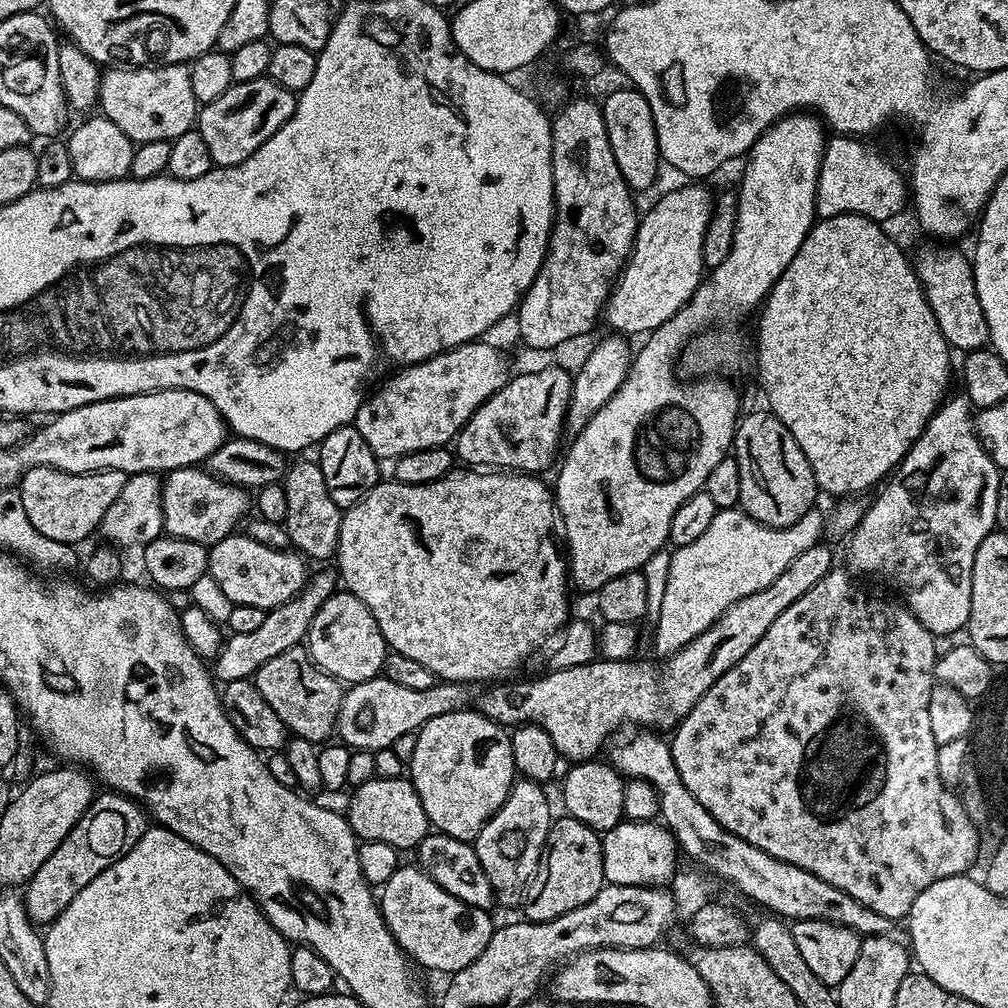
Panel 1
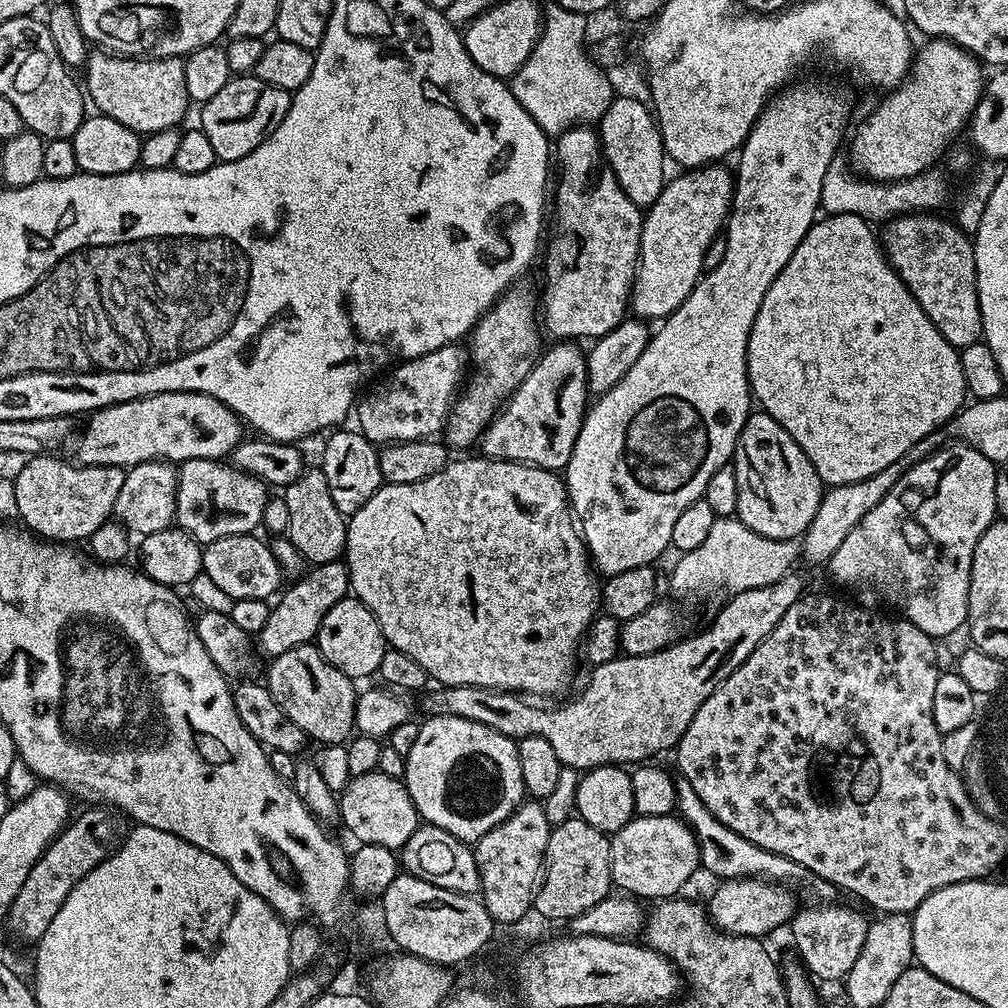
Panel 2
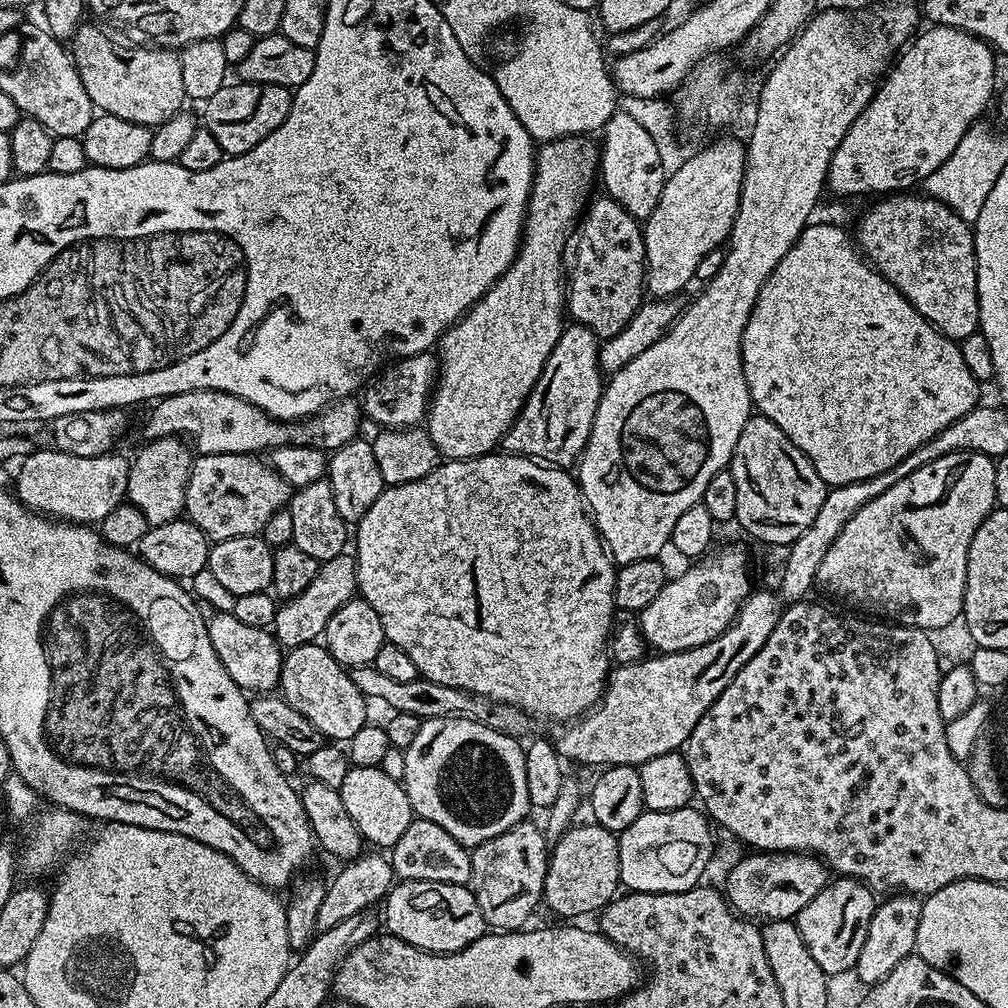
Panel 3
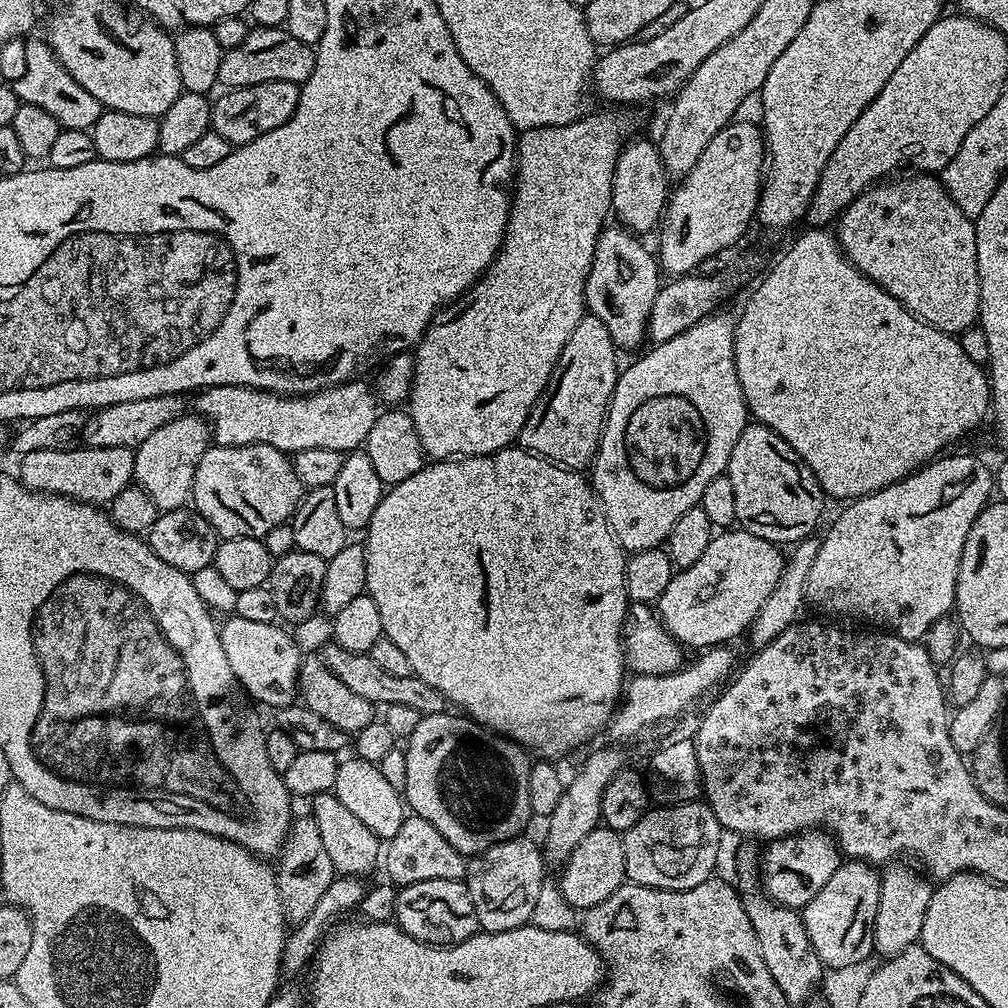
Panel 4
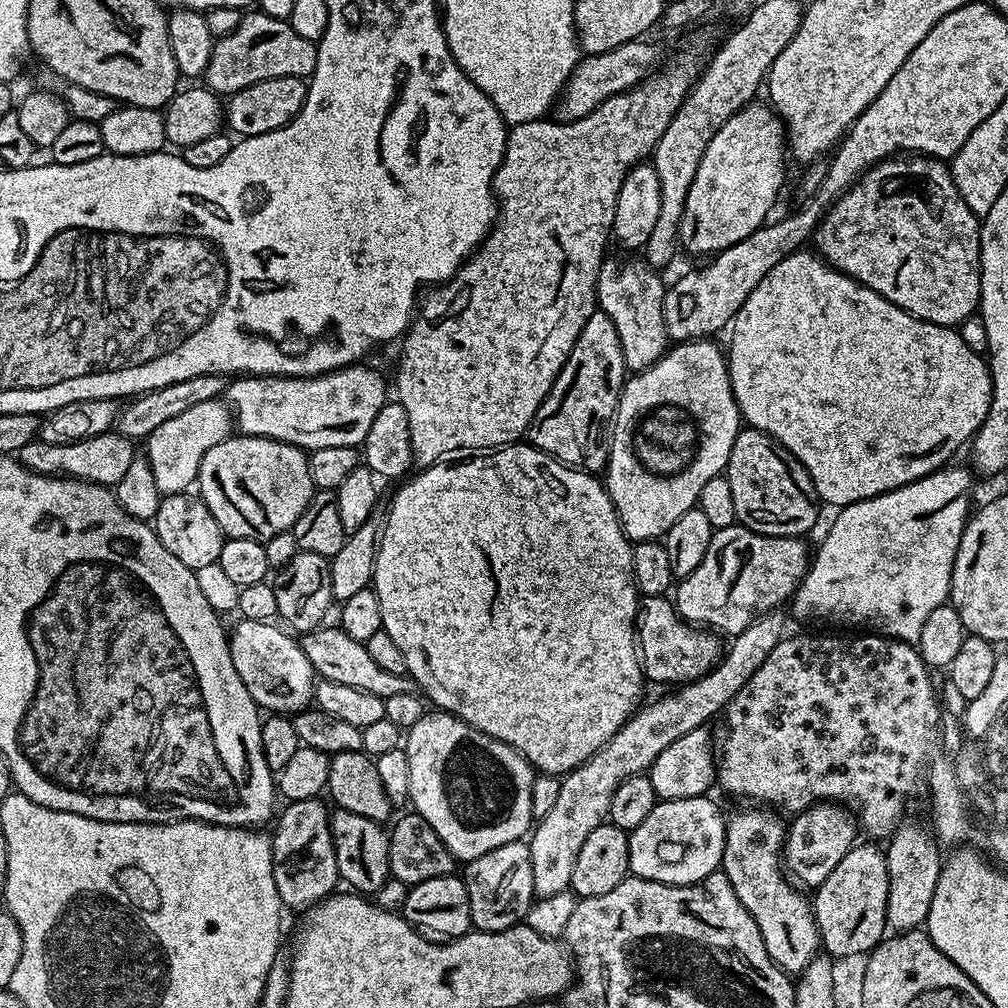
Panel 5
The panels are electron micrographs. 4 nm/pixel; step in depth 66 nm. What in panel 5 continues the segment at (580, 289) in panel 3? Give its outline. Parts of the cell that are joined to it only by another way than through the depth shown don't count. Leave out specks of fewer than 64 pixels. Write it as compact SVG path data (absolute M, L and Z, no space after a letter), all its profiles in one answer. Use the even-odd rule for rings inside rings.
M608 258L605 259L596 279L596 303L599 311L606 313L610 322L614 322L614 330L618 330L618 338L622 342L624 367L632 374L646 370L654 362L658 362L670 347L668 331L664 325L666 284L665 281L660 281L660 276L661 273L657 269L651 268L643 259L612 260L612 258Z

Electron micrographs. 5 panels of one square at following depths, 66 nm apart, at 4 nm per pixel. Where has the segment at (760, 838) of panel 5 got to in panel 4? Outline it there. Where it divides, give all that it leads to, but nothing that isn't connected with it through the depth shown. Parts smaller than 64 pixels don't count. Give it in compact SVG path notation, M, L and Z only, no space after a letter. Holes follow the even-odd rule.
M744 848L737 854L736 872L740 875L738 891L744 901L746 914L754 926L758 950L762 950L762 962L766 962L766 970L770 970L774 982L782 990L790 1006L803 1005L821 987L821 977L826 971L814 946L810 946L803 915L794 908L781 908L762 891L762 884L758 879L757 849L755 852L752 848Z

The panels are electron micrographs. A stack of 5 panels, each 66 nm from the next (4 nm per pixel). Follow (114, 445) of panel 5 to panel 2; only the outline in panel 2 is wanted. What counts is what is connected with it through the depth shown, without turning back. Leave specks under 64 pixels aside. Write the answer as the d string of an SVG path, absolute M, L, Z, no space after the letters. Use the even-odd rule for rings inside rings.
M41 454L23 461L20 473L14 476L14 493L17 498L17 517L22 521L27 531L53 542L76 542L72 540L87 541L89 536L98 530L113 515L112 507L118 502L118 494L122 491L125 469L107 464L81 464L71 459L59 460L56 454Z

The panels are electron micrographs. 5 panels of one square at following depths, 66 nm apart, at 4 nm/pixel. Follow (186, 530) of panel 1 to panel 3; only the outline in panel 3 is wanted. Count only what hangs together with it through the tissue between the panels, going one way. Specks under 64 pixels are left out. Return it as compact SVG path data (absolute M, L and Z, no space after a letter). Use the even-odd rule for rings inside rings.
M256 454L197 455L186 486L184 512L215 542L263 533L267 520L291 501L293 488Z

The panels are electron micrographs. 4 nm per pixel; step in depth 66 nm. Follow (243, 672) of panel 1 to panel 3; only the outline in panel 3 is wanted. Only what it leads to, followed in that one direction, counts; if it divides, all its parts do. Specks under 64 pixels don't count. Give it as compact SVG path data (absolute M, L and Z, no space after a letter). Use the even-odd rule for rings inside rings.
M345 554L323 561L318 574L314 574L310 586L306 586L302 594L293 600L283 601L277 607L274 635L281 649L297 648L319 641L326 630L326 622L330 622L330 618L334 618L336 611L346 606L346 602L353 600L357 592L355 555Z

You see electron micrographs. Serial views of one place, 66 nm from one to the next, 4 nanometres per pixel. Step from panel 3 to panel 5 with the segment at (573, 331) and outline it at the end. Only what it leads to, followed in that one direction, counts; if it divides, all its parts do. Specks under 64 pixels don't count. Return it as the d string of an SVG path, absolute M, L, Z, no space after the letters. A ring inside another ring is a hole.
M598 310L590 314L586 326L582 326L582 334L578 334L578 342L574 342L570 358L566 358L550 394L546 394L542 406L538 406L538 414L534 414L526 433L527 443L570 468L603 473L608 466L606 425L616 415L625 379L618 330L614 330L614 322L610 322L606 313Z

